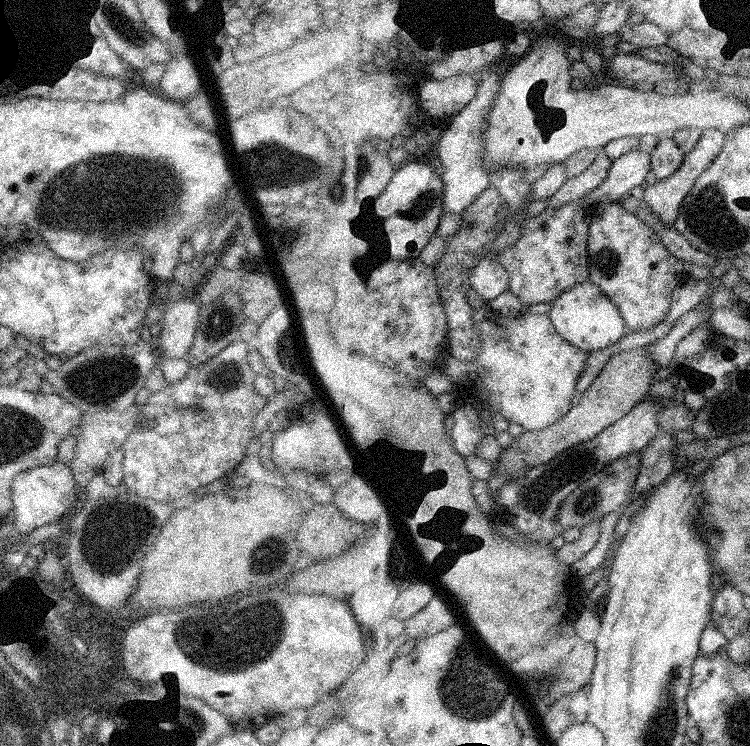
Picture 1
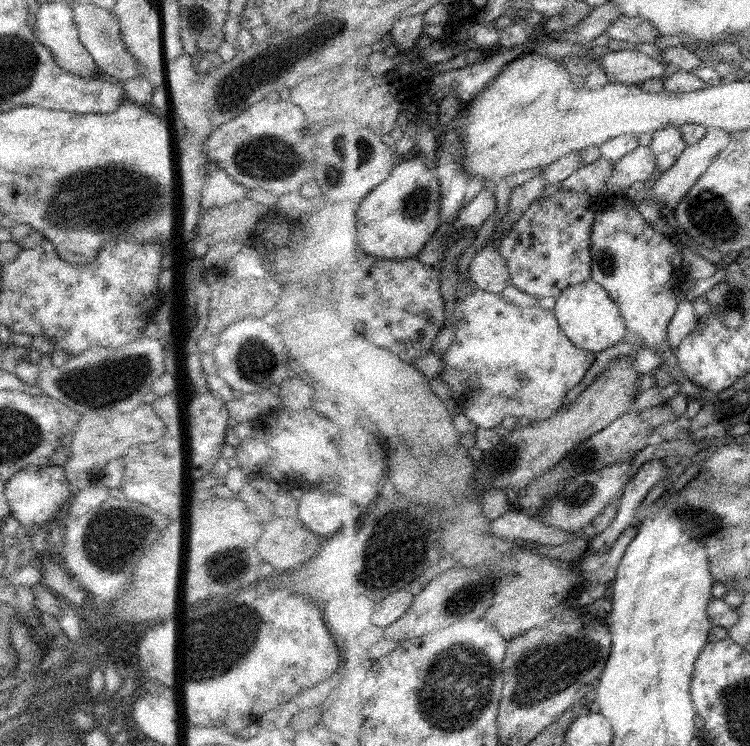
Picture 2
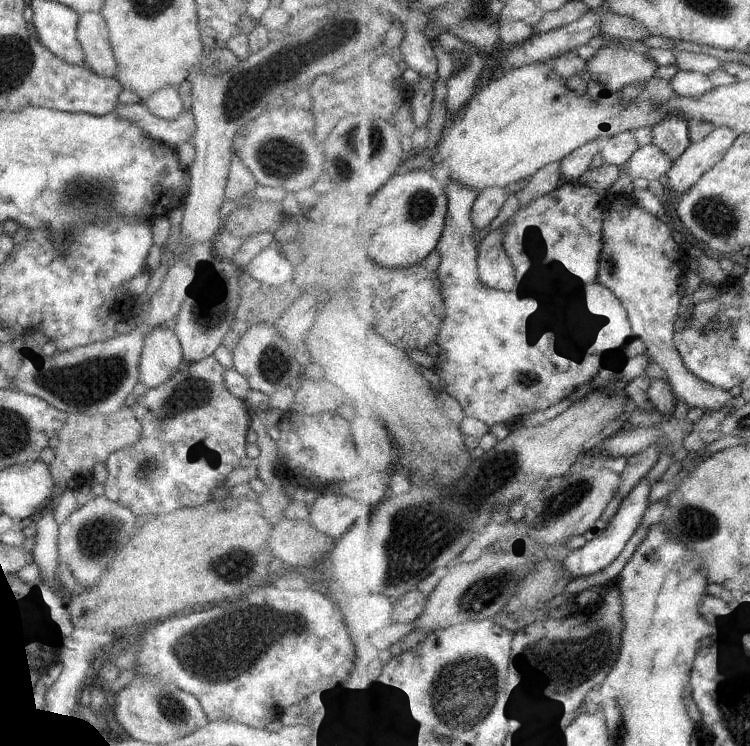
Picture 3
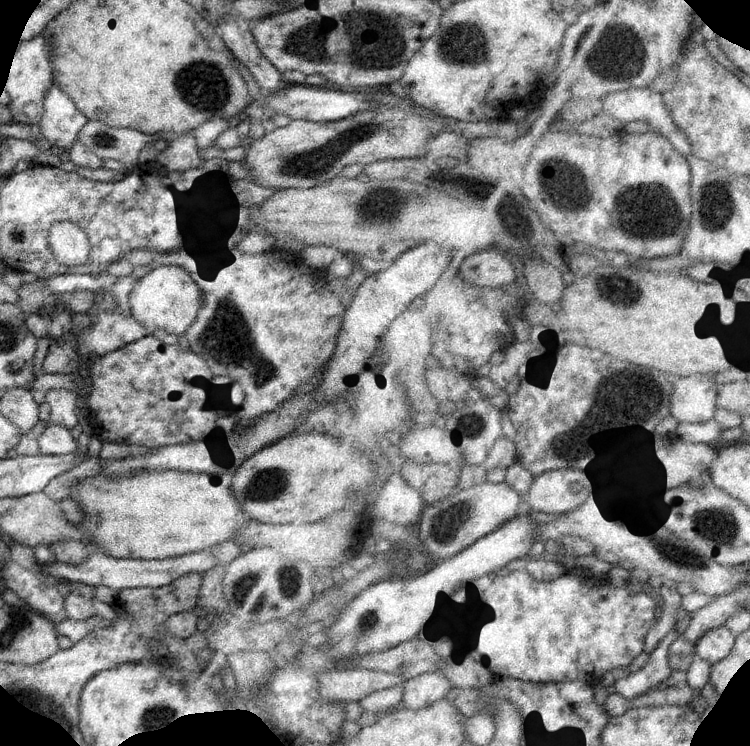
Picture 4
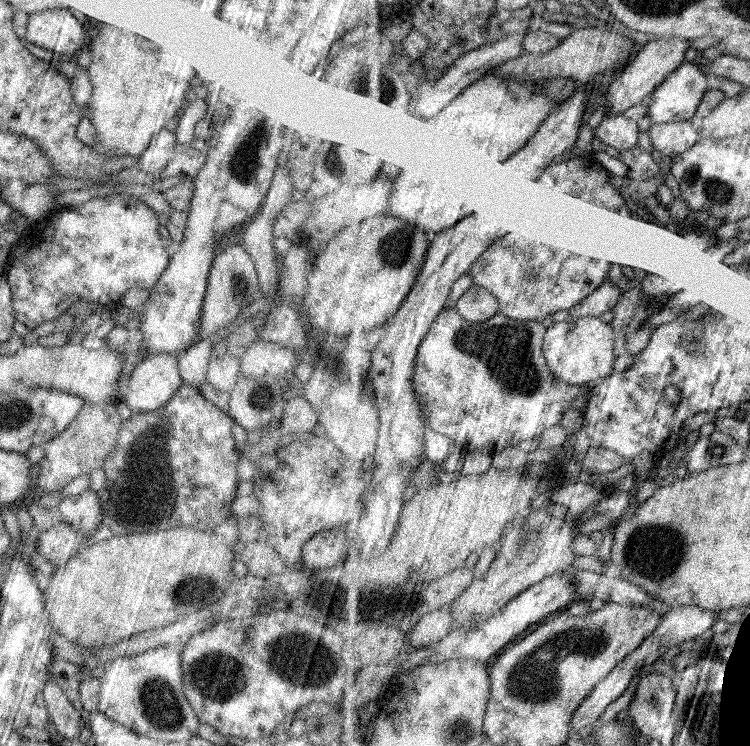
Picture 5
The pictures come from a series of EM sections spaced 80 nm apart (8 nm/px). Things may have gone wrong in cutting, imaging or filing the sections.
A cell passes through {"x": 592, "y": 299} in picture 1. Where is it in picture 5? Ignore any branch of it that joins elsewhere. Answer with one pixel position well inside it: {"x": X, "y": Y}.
{"x": 581, "y": 348}

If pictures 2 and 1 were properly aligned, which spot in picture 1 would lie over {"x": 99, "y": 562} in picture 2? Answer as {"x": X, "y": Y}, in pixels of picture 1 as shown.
{"x": 96, "y": 557}

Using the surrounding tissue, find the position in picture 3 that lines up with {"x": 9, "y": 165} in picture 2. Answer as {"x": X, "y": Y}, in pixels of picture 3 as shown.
{"x": 0, "y": 165}

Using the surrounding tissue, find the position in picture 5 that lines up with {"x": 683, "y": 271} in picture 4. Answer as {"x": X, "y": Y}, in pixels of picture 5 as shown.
{"x": 156, "y": 636}

